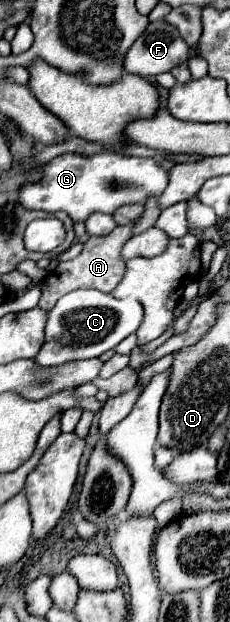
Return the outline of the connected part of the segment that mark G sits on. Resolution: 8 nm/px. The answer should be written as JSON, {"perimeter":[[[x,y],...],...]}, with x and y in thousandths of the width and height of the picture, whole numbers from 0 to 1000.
{"perimeter":[[[274,248],[230,254],[222,260],[161,267],[143,277],[170,277],[178,286],[161,293],[117,289],[83,302],[83,328],[117,338],[187,338],[187,341],[291,341],[317,357],[370,357],[370,350],[404,341],[491,344],[535,328],[587,328],[630,325],[630,318],[691,315],[726,299],[726,277],[691,270],[691,264],[665,254],[552,254],[517,248],[413,248],[387,254],[361,254],[343,248]]]}

